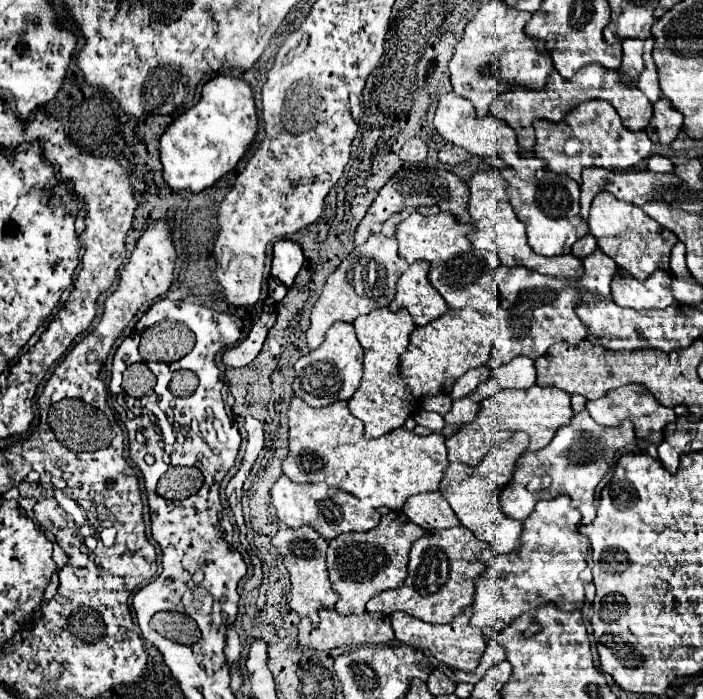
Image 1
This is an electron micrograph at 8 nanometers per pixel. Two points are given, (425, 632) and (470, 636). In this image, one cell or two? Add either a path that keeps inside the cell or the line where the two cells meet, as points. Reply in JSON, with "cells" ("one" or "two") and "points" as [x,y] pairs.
{"cells":"one","points":[[451,636]]}

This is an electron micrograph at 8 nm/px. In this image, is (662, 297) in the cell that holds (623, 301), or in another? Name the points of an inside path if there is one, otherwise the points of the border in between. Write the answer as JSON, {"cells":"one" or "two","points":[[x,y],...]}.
{"cells":"one","points":[[644,296]]}

